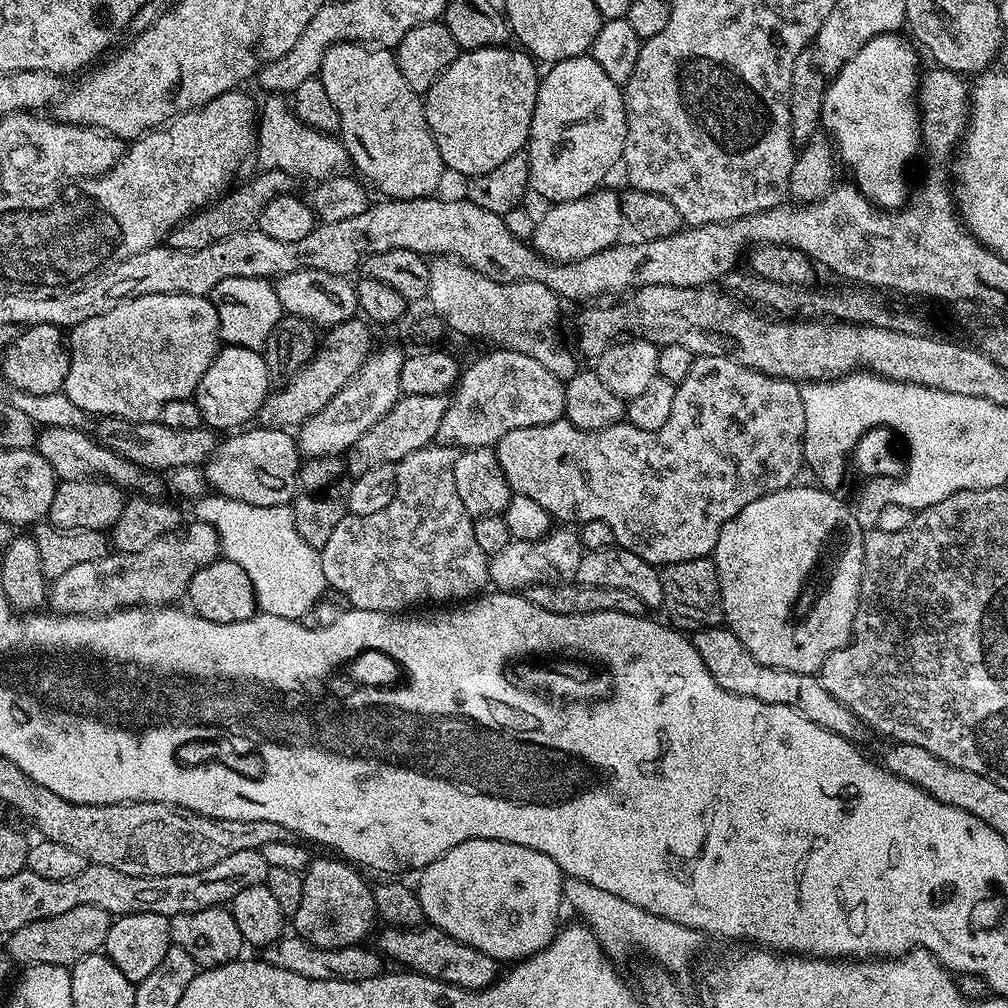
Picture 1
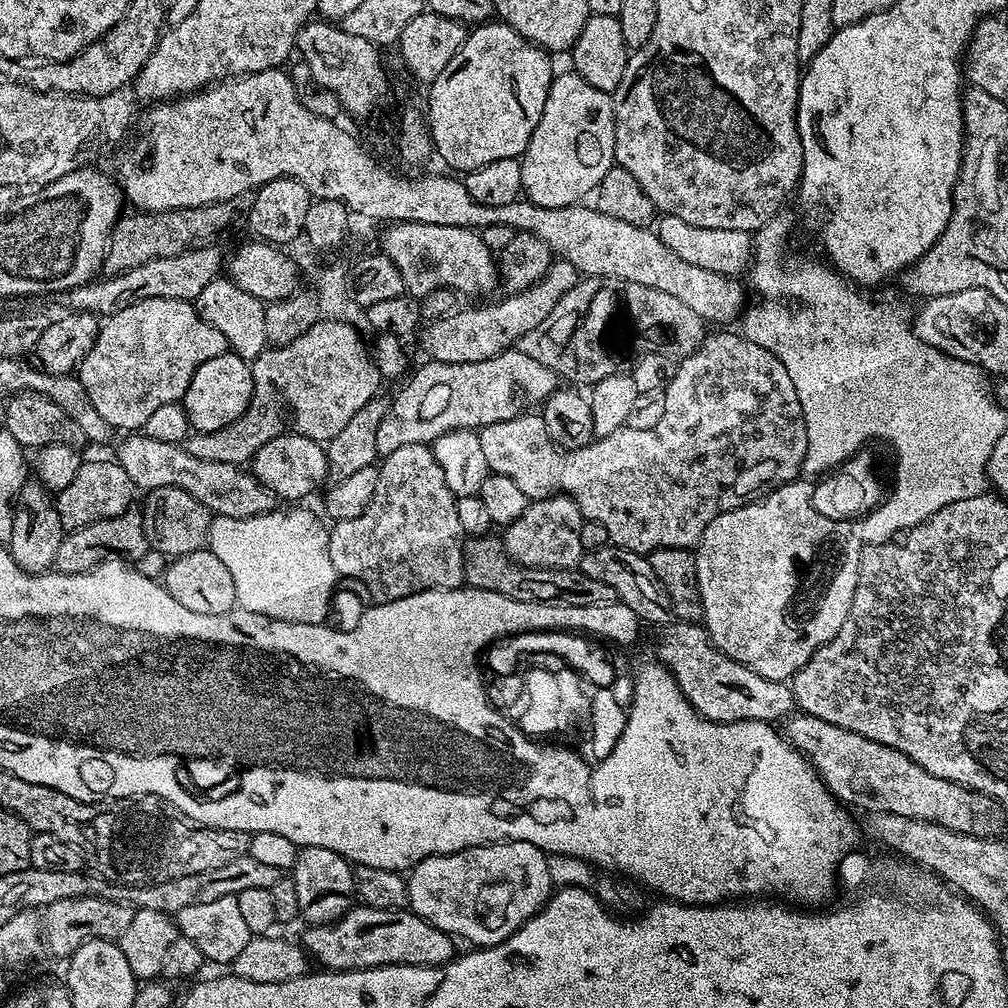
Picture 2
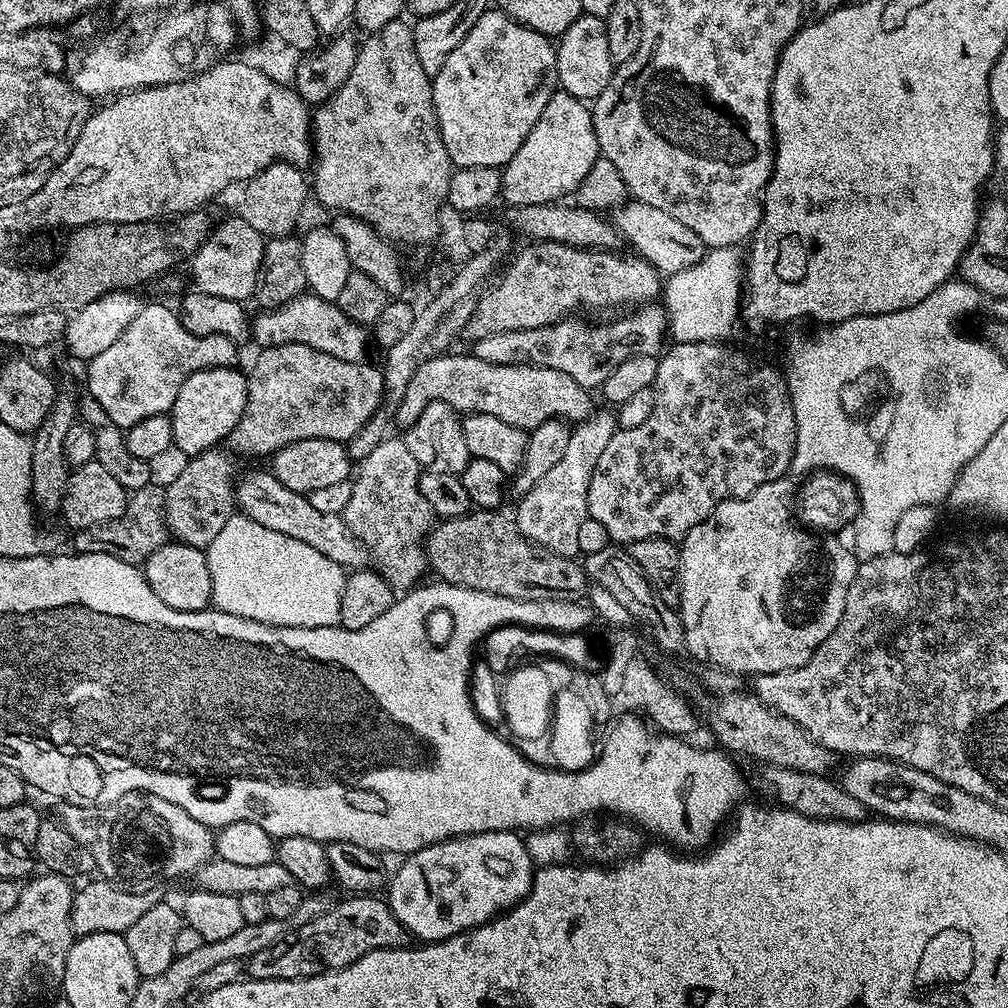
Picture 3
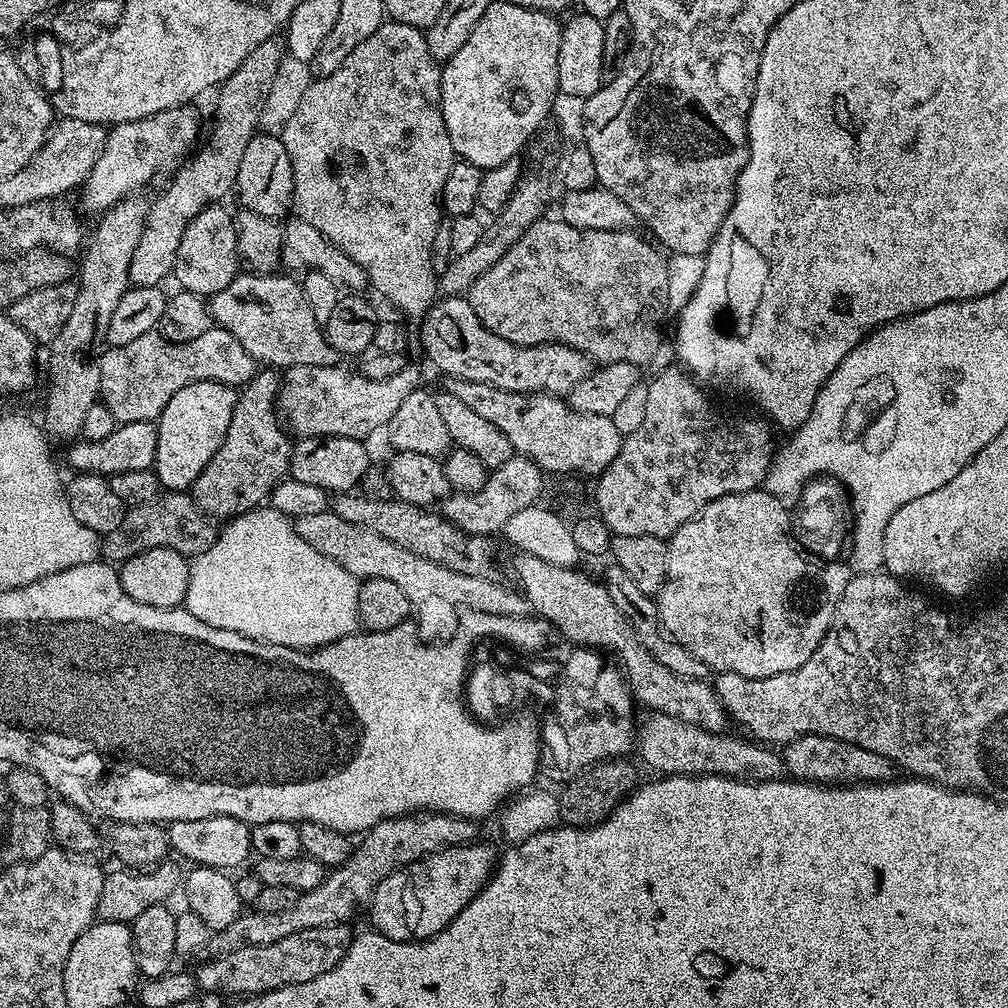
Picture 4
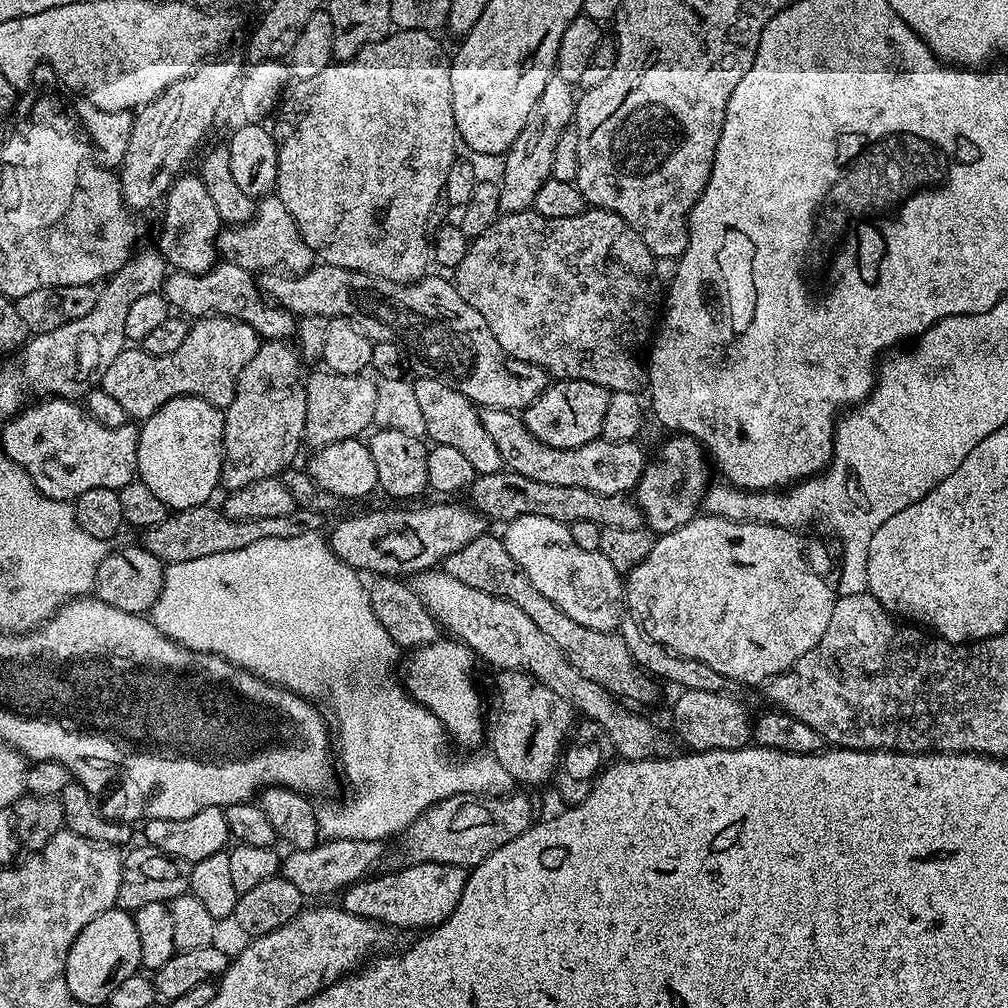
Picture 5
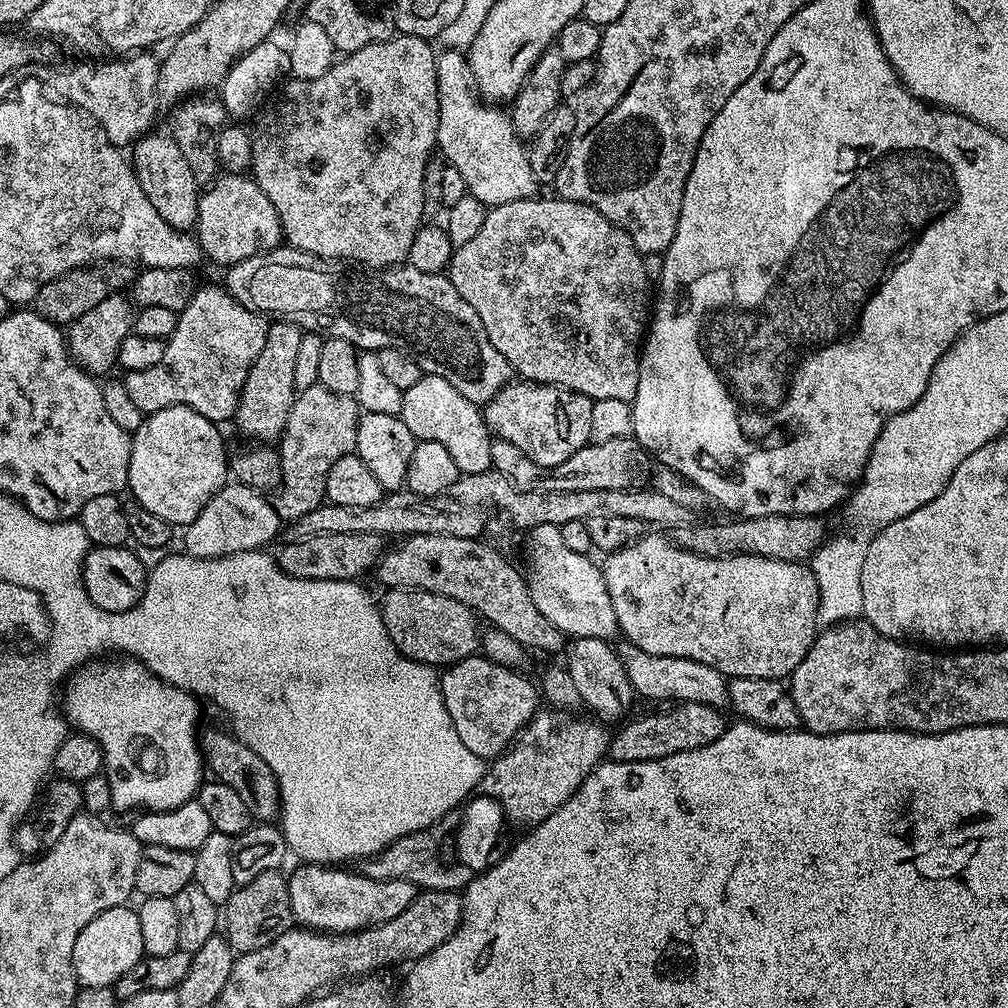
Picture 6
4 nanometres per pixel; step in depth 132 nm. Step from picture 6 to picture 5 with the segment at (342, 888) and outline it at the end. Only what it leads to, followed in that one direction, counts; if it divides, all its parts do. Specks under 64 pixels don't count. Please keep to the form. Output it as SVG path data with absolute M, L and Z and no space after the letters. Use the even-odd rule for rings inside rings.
M408 864L403 867L397 872L388 872L385 876L373 875L344 889L344 911L367 920L379 920L381 924L396 930L431 930L450 918L453 910L460 904L468 872L453 864Z

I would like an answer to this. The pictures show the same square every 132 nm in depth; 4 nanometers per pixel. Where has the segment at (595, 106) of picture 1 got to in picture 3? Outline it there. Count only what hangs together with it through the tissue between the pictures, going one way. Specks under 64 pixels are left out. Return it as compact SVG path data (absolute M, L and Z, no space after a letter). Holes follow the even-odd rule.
M557 90L552 93L550 102L546 102L546 110L542 110L542 118L538 118L538 122L534 122L534 130L530 130L530 134L526 134L526 142L520 147L518 154L514 154L514 158L510 158L510 162L505 164L502 169L502 175L500 177L500 194L503 203L508 206L534 206L535 204L555 204L563 201L565 198L571 197L573 193L575 193L576 187L582 182L582 178L586 178L587 172L590 171L590 166L594 166L594 162L600 156L598 134L594 132L591 107L589 107L585 101L574 98L569 92Z

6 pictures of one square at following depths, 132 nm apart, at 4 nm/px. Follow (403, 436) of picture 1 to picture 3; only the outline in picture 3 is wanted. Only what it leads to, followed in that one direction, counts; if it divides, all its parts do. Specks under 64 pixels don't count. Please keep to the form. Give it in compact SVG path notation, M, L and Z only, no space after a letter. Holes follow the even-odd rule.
M471 354L465 356L436 356L424 361L422 366L410 378L410 386L406 386L406 394L402 394L402 402L396 408L395 423L401 424L401 429L407 428L414 422L418 422L418 414L430 406L430 402L446 402L456 413L467 414L494 414L494 418L502 418L502 422L510 422L510 426L531 430L542 426L547 420L563 420L565 422L579 422L592 415L593 393L587 388L578 386L574 378L562 374L562 370L550 370L539 368L533 364L511 364L502 366L492 362L482 362L482 358Z

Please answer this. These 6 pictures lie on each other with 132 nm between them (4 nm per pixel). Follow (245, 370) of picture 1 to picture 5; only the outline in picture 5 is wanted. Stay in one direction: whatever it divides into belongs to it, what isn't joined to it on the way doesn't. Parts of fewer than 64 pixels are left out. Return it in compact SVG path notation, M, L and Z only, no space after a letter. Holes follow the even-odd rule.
M179 396L143 421L139 430L138 479L172 512L205 507L221 487L224 412L197 396Z

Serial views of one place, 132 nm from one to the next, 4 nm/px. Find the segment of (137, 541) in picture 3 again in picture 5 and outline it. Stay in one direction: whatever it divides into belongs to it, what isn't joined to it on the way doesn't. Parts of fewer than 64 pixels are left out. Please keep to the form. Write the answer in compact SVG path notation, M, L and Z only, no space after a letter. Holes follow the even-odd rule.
M205 506L191 508L181 512L172 512L158 526L147 529L143 533L142 546L150 554L154 554L165 565L177 564L178 562L194 562L194 558L210 558L210 554L226 554L230 550L242 550L246 546L254 546L254 542L262 542L268 538L294 538L307 532L316 532L319 529L321 513L305 512L297 510L290 514L282 514L282 518L258 518L257 520L235 520L226 515L219 507Z

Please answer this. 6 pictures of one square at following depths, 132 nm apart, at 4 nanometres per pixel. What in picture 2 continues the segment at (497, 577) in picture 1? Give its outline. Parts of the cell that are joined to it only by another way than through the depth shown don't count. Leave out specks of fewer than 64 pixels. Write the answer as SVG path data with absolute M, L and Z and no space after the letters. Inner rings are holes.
M557 494L548 496L545 500L533 500L522 514L522 518L518 518L503 529L504 549L509 560L520 564L523 568L576 568L585 553L580 537L584 521L584 515L581 514L579 506L570 496Z

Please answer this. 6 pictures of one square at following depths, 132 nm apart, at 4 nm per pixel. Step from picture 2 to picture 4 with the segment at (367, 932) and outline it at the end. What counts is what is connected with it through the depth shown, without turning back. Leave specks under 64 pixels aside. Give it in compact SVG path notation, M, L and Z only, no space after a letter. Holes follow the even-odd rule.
M348 924L322 926L314 930L298 930L298 934L289 934L278 942L270 942L270 946L242 946L238 950L230 950L221 956L205 959L200 969L195 969L196 986L201 993L213 992L216 996L236 996L247 998L259 996L262 992L272 992L275 988L285 988L291 984L310 982L310 978L318 978L318 974L326 974L342 962L346 950L353 942L354 932Z

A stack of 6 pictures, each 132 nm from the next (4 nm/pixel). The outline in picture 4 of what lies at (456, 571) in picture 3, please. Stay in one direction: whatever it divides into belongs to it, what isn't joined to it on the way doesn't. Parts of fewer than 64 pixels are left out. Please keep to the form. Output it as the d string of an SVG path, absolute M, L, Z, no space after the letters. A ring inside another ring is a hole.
M356 490L335 493L330 500L330 511L338 514L342 522L354 522L354 526L374 530L374 534L382 534L382 538L390 538L390 542L422 558L430 558L430 562L438 562L438 566L446 566L446 570L458 570L462 574L475 576L487 576L493 571L493 541L489 537L468 535L439 511L422 510L416 504L401 504L395 498L367 500L358 493Z

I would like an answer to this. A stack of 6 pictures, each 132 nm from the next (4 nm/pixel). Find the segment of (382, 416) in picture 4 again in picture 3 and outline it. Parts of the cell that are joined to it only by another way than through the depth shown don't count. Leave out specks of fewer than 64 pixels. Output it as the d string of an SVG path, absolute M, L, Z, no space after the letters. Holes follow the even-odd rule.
M283 344L273 348L260 348L257 351L256 365L247 373L248 397L246 410L242 410L242 418L238 418L238 426L230 430L226 441L229 453L240 456L271 457L294 442L302 442L310 438L338 440L347 442L370 422L375 412L381 411L384 399L384 373L372 362L342 362L342 358L334 358L322 350L314 350L301 344Z

